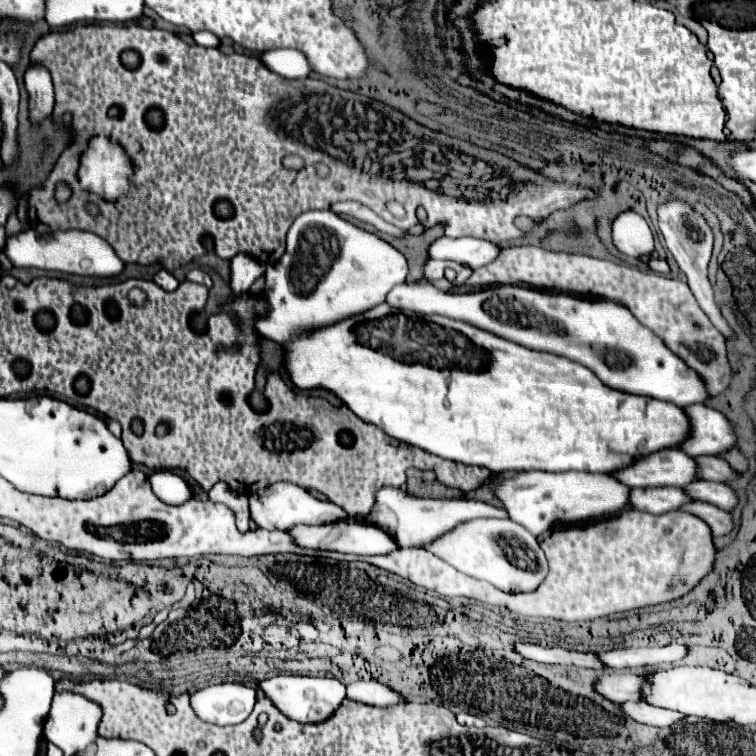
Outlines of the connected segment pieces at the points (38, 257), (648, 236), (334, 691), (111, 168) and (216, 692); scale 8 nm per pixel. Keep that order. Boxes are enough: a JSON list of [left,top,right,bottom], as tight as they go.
[[4,230,124,276],[612,210,654,258],[260,674,346,722],[78,136,132,202],[190,684,256,726]]

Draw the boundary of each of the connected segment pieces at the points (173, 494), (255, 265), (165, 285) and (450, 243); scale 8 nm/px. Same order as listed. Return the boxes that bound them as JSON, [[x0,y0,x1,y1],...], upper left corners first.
[[150,472,190,504],[230,254,266,296],[154,270,178,292],[430,236,500,268]]

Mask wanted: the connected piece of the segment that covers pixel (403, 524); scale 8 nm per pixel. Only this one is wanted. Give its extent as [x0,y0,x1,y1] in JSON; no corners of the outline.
[368,486,508,546]

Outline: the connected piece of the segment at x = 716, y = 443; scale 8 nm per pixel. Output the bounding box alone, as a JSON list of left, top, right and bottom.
[678,404,736,456]

